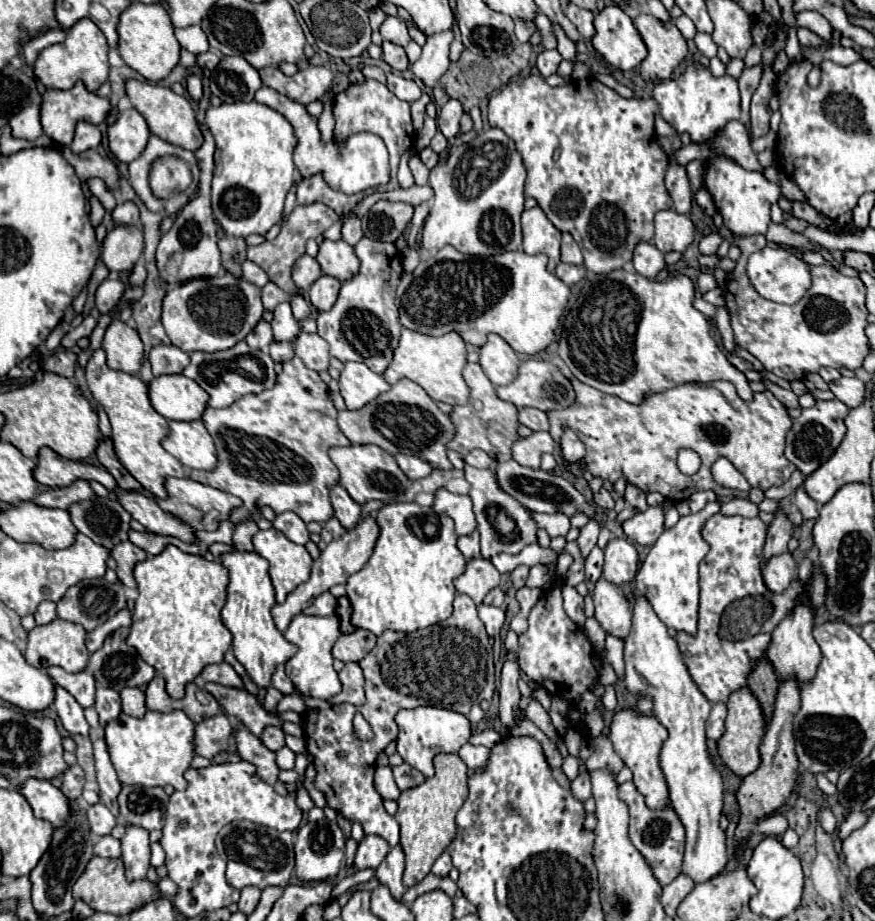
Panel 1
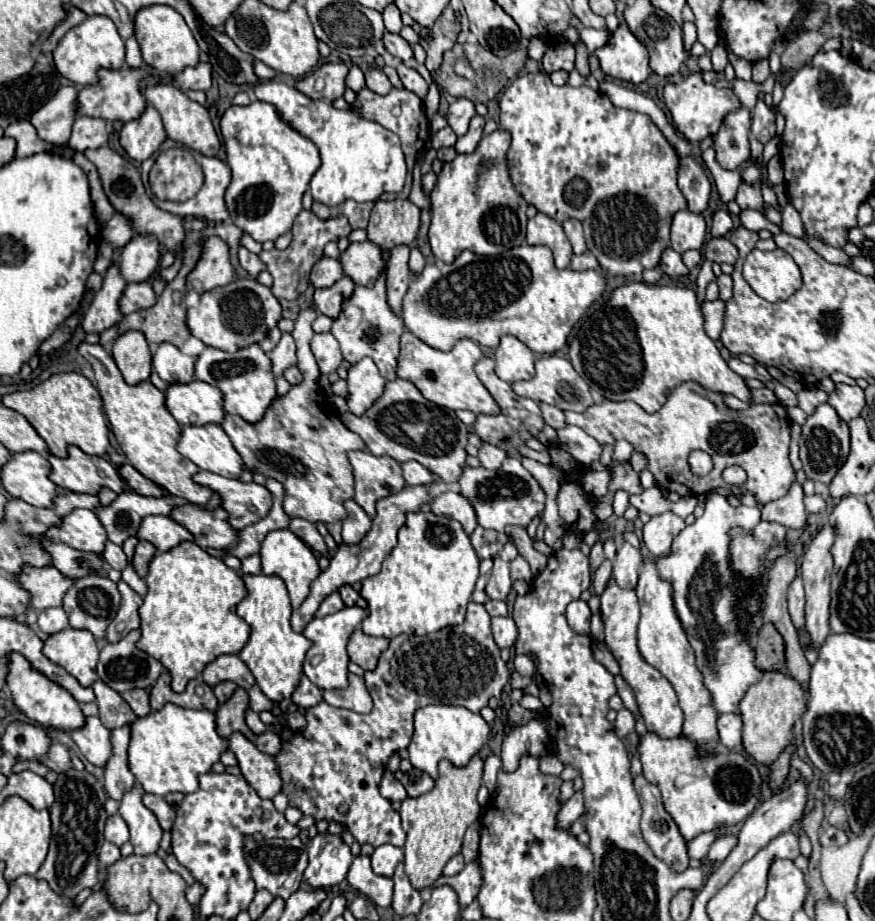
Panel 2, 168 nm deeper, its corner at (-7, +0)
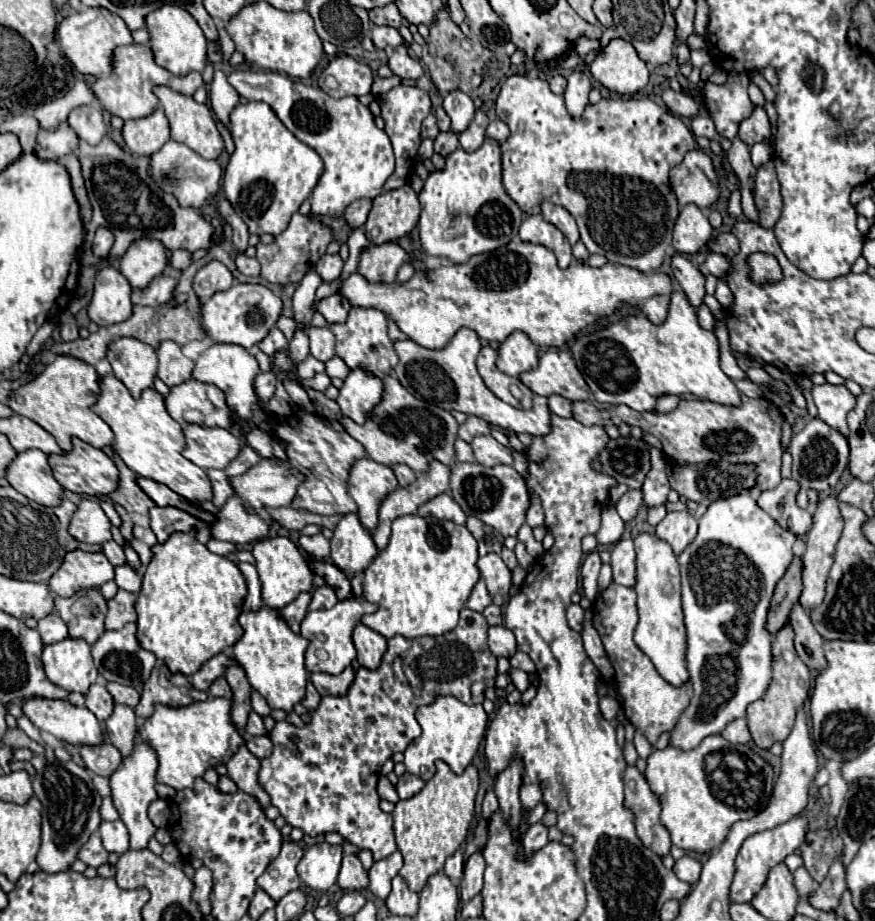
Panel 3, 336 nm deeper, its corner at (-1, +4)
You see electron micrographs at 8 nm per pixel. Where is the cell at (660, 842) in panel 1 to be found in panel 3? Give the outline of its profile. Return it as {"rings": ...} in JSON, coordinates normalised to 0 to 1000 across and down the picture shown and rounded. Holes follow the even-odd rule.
{"rings":[[[718,831],[713,839],[713,857],[715,868],[713,874],[725,881],[727,887],[727,904],[734,915],[745,922],[752,931],[766,928],[766,907],[763,900],[754,891],[754,870],[752,863],[743,857],[736,841],[727,835],[727,831]]]}

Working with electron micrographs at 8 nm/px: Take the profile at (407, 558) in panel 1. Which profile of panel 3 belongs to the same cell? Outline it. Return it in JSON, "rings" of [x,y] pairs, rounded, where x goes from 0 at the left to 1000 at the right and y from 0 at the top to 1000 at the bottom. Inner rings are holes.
{"rings":[[[462,559],[450,564],[443,594],[437,600],[432,600],[430,607],[416,620],[414,648],[432,657],[432,663],[425,668],[416,668],[414,676],[425,685],[439,689],[441,694],[450,689],[462,689],[464,694],[482,689],[498,692],[510,685],[517,685],[523,676],[526,661],[533,657],[533,650],[549,626],[544,609],[546,609],[544,585],[539,585],[537,577],[530,570],[505,566],[494,559],[491,561]]]}

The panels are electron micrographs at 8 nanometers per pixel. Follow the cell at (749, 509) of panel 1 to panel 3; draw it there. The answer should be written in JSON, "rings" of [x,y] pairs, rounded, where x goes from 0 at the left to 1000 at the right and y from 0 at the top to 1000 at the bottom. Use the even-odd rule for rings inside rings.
{"rings":[[[896,520],[887,531],[866,537],[866,548],[885,561],[885,566],[905,577],[907,581],[919,581],[928,570],[928,555],[919,555],[910,548],[914,524],[907,520]]]}

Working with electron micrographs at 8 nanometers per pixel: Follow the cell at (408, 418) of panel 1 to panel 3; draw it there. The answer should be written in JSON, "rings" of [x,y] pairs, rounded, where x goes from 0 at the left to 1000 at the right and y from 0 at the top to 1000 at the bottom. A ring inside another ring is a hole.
{"rings":[[[448,407],[439,409],[439,433],[434,433],[425,444],[416,461],[407,461],[398,453],[391,453],[389,461],[416,483],[423,498],[439,505],[462,503],[473,511],[489,511],[494,501],[503,501],[514,507],[521,498],[519,479],[523,477],[523,457],[510,444],[475,433]]]}

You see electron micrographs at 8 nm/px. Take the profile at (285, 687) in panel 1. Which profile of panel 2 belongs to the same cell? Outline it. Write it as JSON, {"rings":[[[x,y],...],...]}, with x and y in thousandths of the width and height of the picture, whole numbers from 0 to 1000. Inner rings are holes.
{"rings":[[[345,733],[343,746],[336,750],[334,761],[336,761],[341,768],[352,770],[352,768],[359,768],[359,765],[363,765],[363,763],[368,761],[368,750],[366,750],[359,742],[354,742],[354,737],[350,737],[350,733]]]}

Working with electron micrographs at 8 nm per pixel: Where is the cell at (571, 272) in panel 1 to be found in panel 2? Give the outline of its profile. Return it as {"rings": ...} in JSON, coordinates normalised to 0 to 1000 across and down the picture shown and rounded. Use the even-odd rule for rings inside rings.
{"rings":[[[670,273],[665,277],[656,277],[651,290],[656,294],[672,294],[672,292],[686,292],[686,286],[683,281],[679,281],[679,277],[674,277],[674,273]]]}

